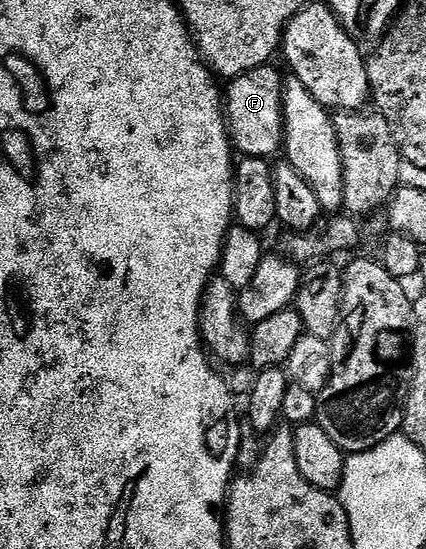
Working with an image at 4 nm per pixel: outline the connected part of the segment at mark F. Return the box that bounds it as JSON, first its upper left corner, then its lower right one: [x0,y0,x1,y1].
[225,68,285,160]

